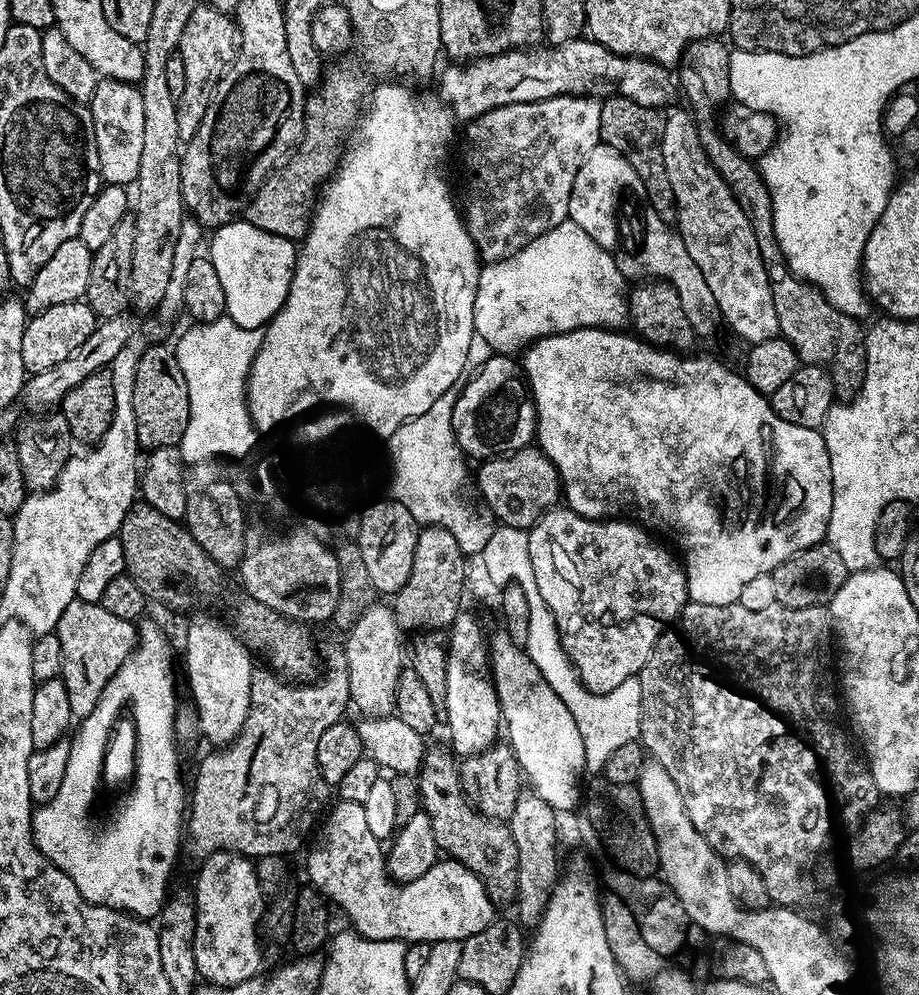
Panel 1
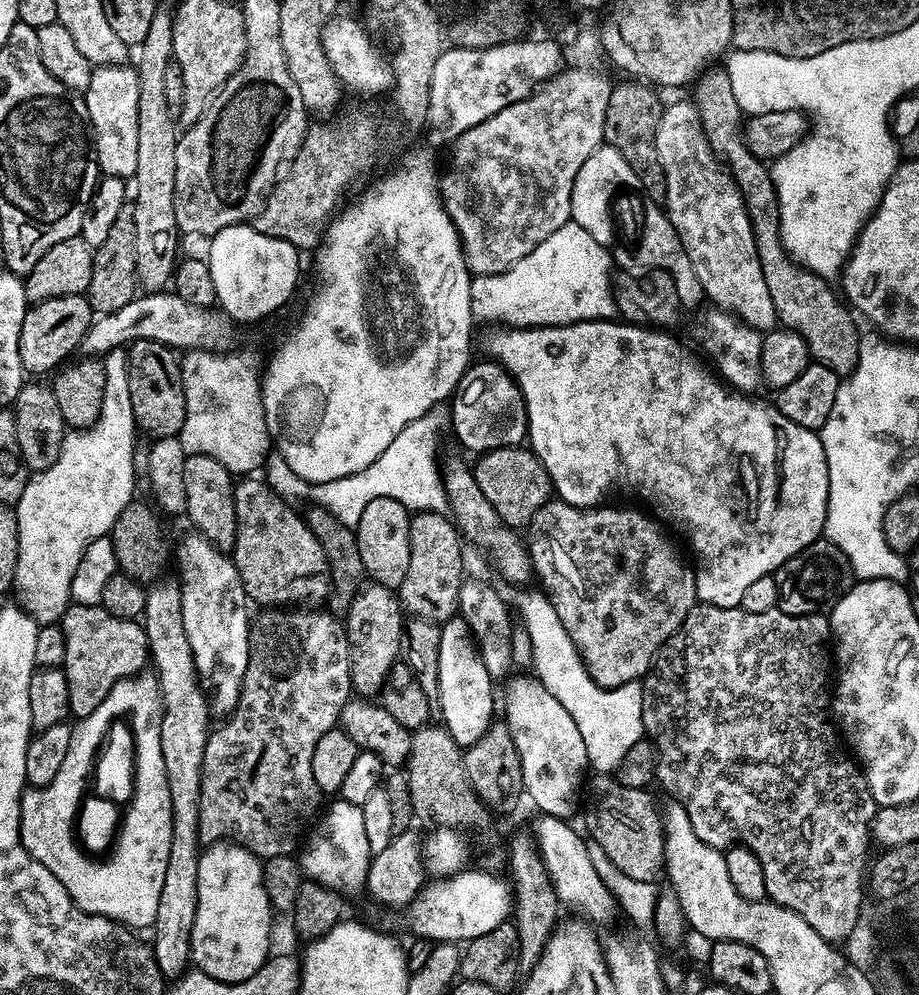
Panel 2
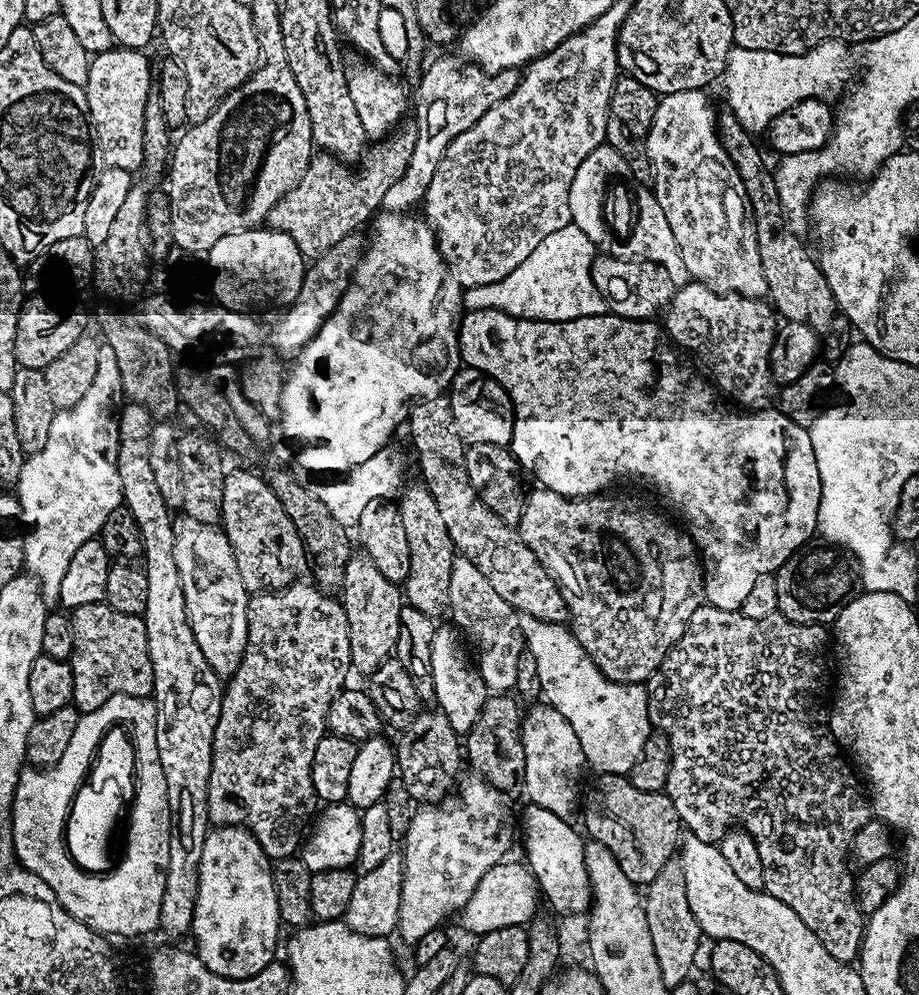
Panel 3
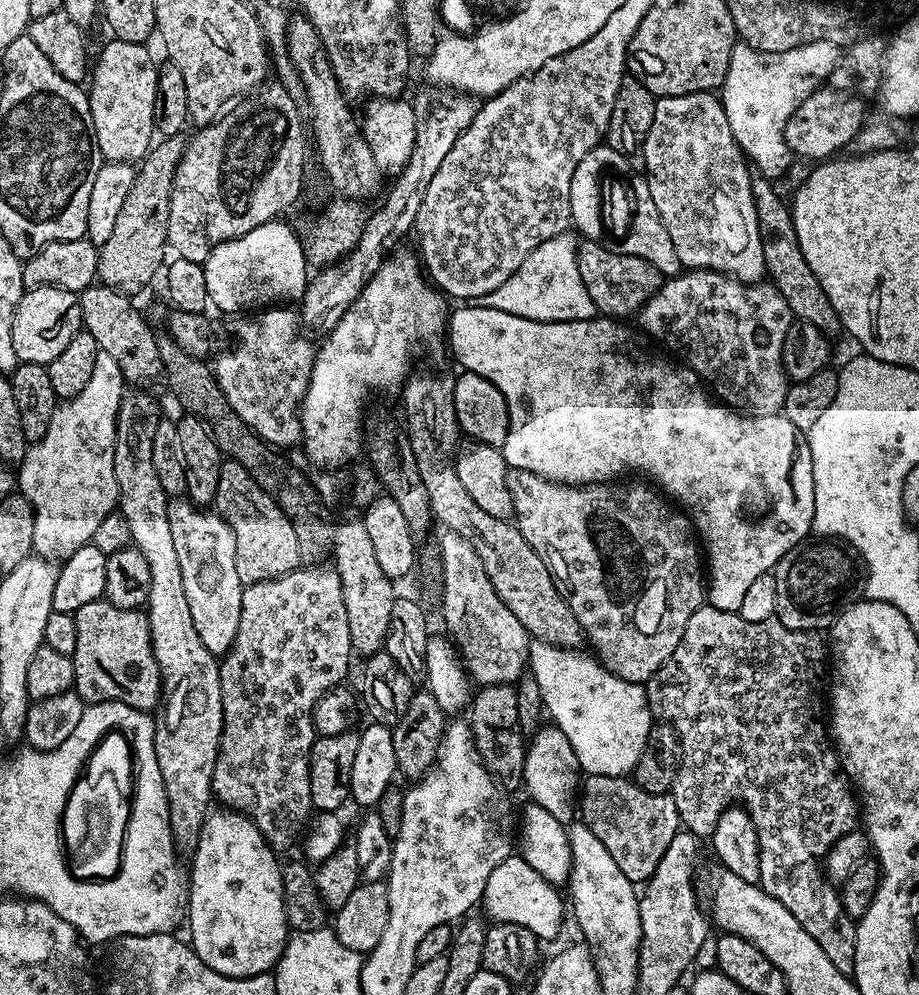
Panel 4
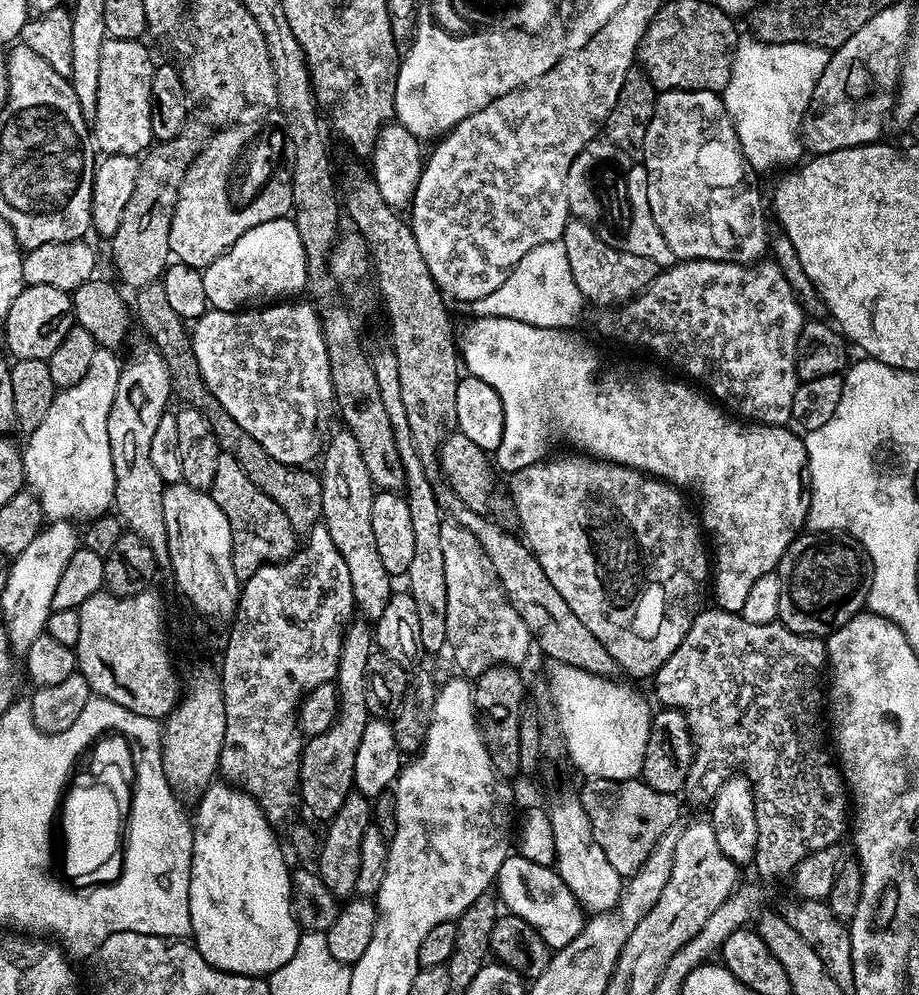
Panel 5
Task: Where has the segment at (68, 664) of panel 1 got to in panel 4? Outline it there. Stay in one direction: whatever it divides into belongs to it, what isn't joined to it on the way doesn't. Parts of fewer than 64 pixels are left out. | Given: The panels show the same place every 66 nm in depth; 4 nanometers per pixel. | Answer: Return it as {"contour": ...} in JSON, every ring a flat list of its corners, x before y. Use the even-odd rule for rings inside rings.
{"contour":[[103,598,86,602,86,606,82,606,82,610,74,615,78,626,78,646,74,646,74,654,71,656,76,675,75,692,86,702,123,700,131,708,151,713,162,700,162,677,152,649,152,634,147,615,134,608,122,610]]}

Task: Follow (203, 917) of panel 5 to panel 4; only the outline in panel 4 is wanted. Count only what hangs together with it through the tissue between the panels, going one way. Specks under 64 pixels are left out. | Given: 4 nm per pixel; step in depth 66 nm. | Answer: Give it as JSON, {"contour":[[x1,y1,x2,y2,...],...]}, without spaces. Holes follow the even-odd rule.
{"contour":[[219,810,213,811,206,818,206,822,200,831,200,841,196,847,192,860,192,876,190,872,190,883,186,888,186,928,192,931,190,943,192,948,198,954,198,958,202,958,202,962,206,962,206,966,210,966,210,970,214,970,223,976,233,976,234,978,246,978,247,976,257,976,263,972,271,973,276,965,280,962,280,955,284,953,284,947,288,944,290,929,288,927,288,919,284,913,284,891,282,890,282,867,277,853,273,852,272,847,264,841,264,836,258,830,258,826,244,813,235,810]]}

